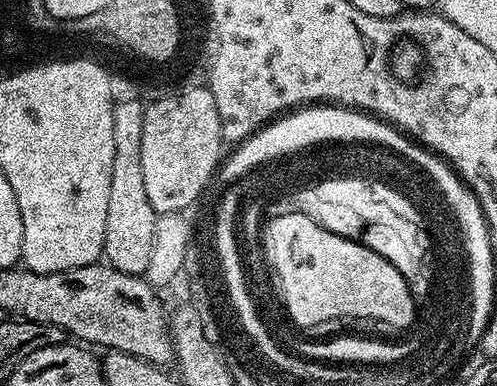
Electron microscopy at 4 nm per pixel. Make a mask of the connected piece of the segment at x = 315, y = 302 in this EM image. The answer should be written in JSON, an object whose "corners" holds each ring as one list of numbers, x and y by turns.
{"corners":[[296,216,281,217,274,222,268,234,273,248,274,267,280,269,275,280,278,282,279,292,284,292,282,305,289,322,292,320,296,325,324,325,339,317,365,317,368,321,381,321,396,329,404,329,409,324,408,329,413,324,412,290,405,286,404,276,389,265,382,255,368,249,359,240,340,237,334,233,329,236,324,230,312,226,312,221]]}

